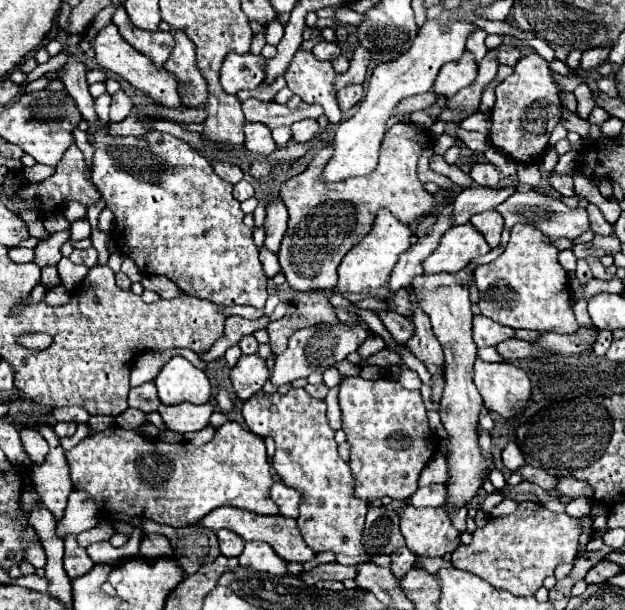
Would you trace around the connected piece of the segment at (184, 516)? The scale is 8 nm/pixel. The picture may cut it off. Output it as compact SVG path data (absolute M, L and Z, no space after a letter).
M226 421L222 427L218 427L212 441L208 441L206 445L196 447L188 441L182 441L164 449L168 451L162 451L162 441L144 439L134 431L124 431L118 427L94 433L80 441L74 449L66 451L66 459L72 471L72 485L74 489L90 493L99 513L102 505L102 510L107 513L126 513L130 517L144 517L172 527L194 525L220 505L234 505L238 509L254 511L260 515L278 515L278 505L270 499L270 487L274 481L270 475L264 439L246 431L236 421Z

